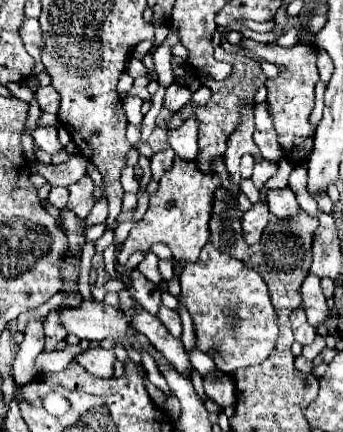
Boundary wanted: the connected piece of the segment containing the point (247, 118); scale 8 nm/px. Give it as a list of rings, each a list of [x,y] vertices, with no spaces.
[[[246,106],[242,110],[242,122],[238,130],[228,138],[228,148],[226,148],[226,168],[230,172],[230,180],[234,184],[240,184],[240,158],[244,154],[252,154],[256,162],[262,162],[262,154],[258,154],[258,146],[254,146],[254,114],[252,108]]]

